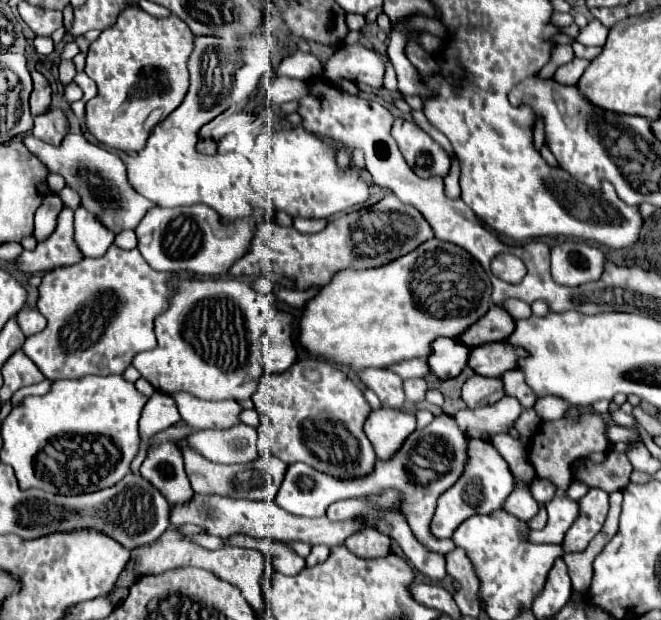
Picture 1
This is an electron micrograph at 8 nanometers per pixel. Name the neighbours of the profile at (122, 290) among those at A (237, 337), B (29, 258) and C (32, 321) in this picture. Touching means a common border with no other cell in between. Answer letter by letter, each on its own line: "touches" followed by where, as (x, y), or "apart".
A: touches (156, 318)
B: touches (64, 266)
C: touches (44, 326)

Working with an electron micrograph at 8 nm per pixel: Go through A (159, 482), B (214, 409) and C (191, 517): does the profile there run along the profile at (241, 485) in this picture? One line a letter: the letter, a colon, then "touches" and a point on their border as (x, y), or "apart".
A: touches (186, 472)
B: apart
C: touches (234, 497)

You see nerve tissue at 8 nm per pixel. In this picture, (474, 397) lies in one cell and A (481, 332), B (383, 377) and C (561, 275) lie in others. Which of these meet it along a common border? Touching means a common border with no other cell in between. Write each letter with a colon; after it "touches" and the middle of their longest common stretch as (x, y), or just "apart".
A: apart
B: apart
C: apart

